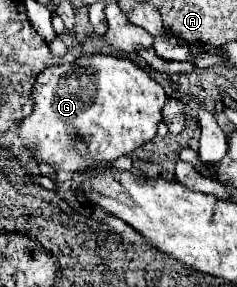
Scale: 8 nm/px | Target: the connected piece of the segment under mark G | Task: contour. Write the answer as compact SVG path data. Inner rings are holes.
M104 54L82 56L74 64L46 68L32 88L34 110L18 124L18 134L26 140L34 160L52 166L56 172L80 172L88 166L110 164L124 154L132 154L138 146L156 136L156 126L162 120L162 106L166 102L164 88L154 82L148 72L140 70L126 58L114 58ZM84 144L86 152L78 152L76 146Z

